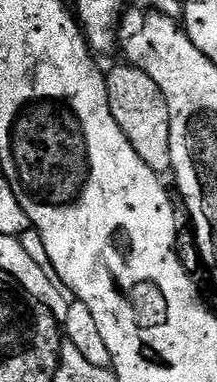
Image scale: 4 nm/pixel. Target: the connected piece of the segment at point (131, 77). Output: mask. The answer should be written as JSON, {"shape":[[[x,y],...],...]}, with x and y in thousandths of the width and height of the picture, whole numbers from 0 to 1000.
{"shape":[[[558,173],[484,188],[516,306],[535,306],[535,327],[571,338],[571,359],[608,369],[608,390],[645,401],[645,416],[664,432],[682,432],[682,442],[733,453],[779,450],[793,440],[793,327],[774,306],[774,264],[737,223],[719,223],[719,212],[700,212],[664,181]]]}

